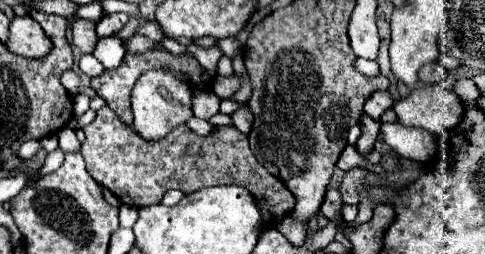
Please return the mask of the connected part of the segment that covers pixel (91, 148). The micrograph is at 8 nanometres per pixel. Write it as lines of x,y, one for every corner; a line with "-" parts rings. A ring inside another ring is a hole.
104,106
96,112
94,122
82,130
86,134
86,140
82,142
86,170
98,184
108,188
126,206
142,208
158,204
164,192
170,188
192,194
202,186
238,184
254,196
262,214
262,226
276,226
294,208
292,192
256,162
248,146
248,136
242,134
236,126
220,126
216,132
196,138
186,124
180,124
166,138
148,142
134,134
108,106
-
184,128
186,132
182,132

